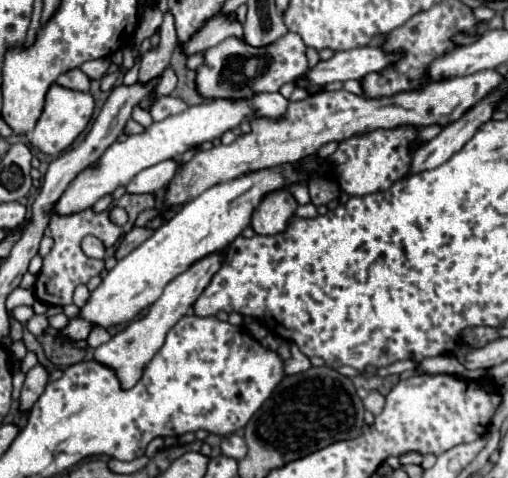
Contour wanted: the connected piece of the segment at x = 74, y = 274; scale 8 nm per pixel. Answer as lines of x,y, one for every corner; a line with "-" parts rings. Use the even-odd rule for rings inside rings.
124,195
122,199
114,201
112,207
122,207
128,213
128,223
126,225
114,225
110,221
110,209
102,211
102,213
94,213
90,211
82,211
82,215
70,215
66,219
58,219
58,215
54,215
54,219
50,219
50,231
52,231
52,239
54,239
54,247
52,251
44,257
44,267
38,273
36,285
34,285
34,293
40,301
48,303
48,305
68,305
72,303
72,293
80,283
88,283
92,277
100,275
104,271
104,261
98,259
90,259
82,253
80,249
80,241
86,235
94,235
98,237
104,245
114,245
122,235
126,235
132,227
136,217
144,211
144,209
152,209
154,207
154,197
152,195

